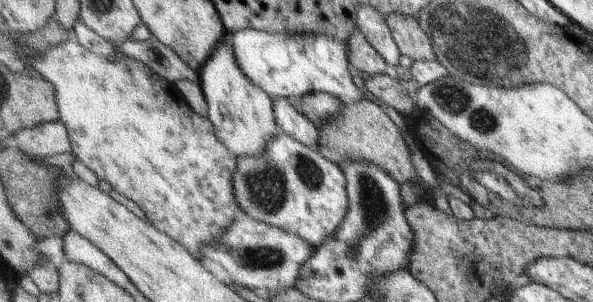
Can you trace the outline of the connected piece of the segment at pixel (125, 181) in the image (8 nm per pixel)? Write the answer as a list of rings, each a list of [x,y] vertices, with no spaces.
[[[75,37],[72,40],[57,45],[48,53],[43,53],[40,57],[31,57],[33,68],[39,71],[44,78],[52,81],[57,88],[57,96],[59,109],[61,110],[61,118],[65,122],[69,130],[71,141],[73,142],[73,150],[79,159],[81,159],[101,180],[106,180],[111,184],[114,190],[131,198],[137,202],[148,216],[148,220],[156,225],[161,231],[168,233],[173,239],[180,241],[198,258],[201,257],[207,245],[215,246],[220,241],[220,236],[239,219],[250,218],[247,212],[242,208],[240,201],[237,199],[235,174],[239,171],[239,160],[231,151],[229,146],[216,134],[216,128],[212,124],[210,118],[202,116],[196,112],[189,103],[187,97],[180,90],[177,83],[169,81],[166,77],[158,74],[148,64],[136,57],[130,55],[124,56],[120,60],[113,62],[108,57],[95,53],[91,48],[85,47]]]

